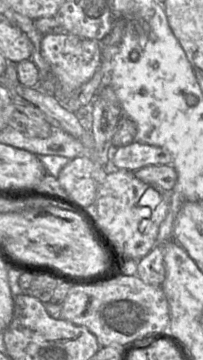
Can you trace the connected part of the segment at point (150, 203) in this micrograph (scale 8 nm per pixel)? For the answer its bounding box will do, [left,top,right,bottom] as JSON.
[91,167,170,260]

